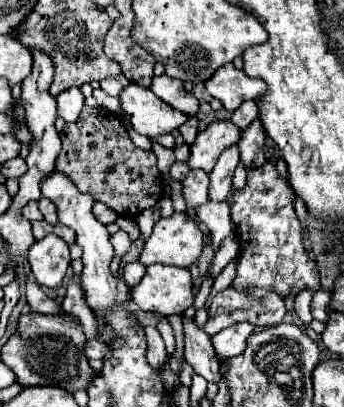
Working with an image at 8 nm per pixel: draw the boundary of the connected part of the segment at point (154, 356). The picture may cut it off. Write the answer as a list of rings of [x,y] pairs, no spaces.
[[[144,326],[144,331],[148,345],[146,358],[152,368],[159,370],[164,365],[167,358],[164,340],[158,330],[153,326]]]

